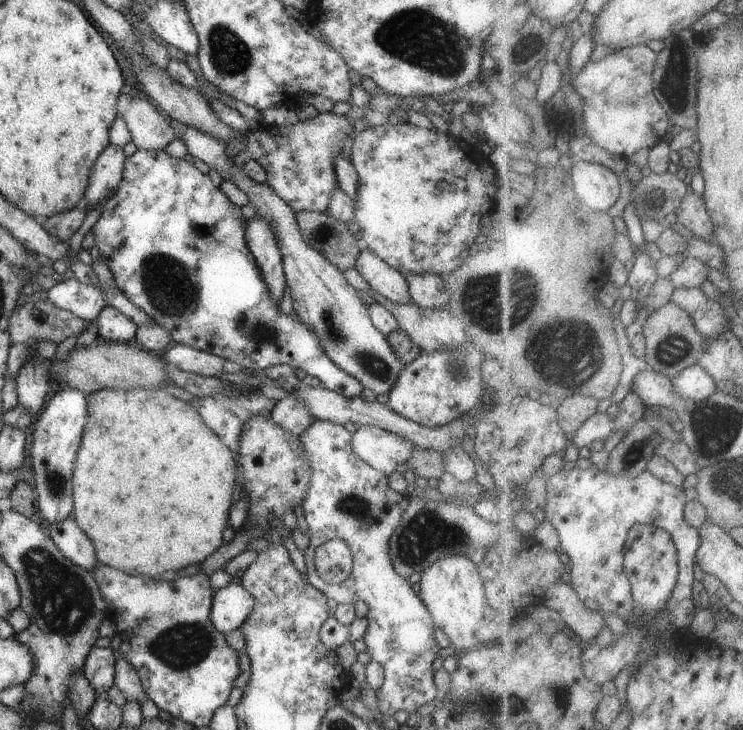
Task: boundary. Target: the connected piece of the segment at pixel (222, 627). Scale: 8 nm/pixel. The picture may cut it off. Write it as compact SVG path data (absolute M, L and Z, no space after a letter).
M238 582L215 592L212 598L210 620L222 635L240 629L254 608L255 600Z

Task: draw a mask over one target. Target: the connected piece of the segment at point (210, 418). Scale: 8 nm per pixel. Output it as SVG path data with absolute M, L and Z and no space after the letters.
M244 387L240 396L224 396L224 394L218 394L218 396L202 396L202 398L200 396L194 396L190 404L196 408L198 418L206 424L206 427L210 428L210 431L214 432L222 440L222 444L226 444L230 448L232 454L236 454L238 442L240 442L240 436L244 432L246 420L250 420L252 416L270 417L272 408L276 406L276 400L266 398L259 388Z

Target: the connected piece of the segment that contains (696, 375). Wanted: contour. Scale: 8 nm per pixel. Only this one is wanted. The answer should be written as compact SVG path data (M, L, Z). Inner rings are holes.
M700 363L684 370L680 376L673 380L676 384L676 392L684 398L704 401L719 392L716 378Z

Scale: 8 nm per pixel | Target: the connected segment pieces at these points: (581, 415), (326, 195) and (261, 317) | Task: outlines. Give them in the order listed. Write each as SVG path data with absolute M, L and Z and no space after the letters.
M576 394L568 398L557 405L562 426L575 438L578 430L598 414L598 406L600 400L595 397Z
M335 112L319 113L314 118L309 118L290 124L288 126L260 126L257 130L250 130L246 136L247 145L245 152L248 159L256 160L266 172L267 183L278 196L293 211L324 212L329 207L332 195L336 192L338 181L335 173L335 159L341 154L346 140L354 135L354 126L346 115Z
M138 149L124 162L122 181L116 193L106 202L98 222L88 239L95 245L126 297L142 308L151 323L138 327L135 343L158 356L173 343L190 346L231 360L243 370L260 373L266 368L285 363L292 369L304 370L320 380L327 390L345 398L361 396L364 388L356 378L343 372L322 350L316 334L294 314L280 312L280 300L270 296L270 290L260 274L254 256L244 238L246 218L240 207L214 186L208 175L183 158L172 158L164 151Z

